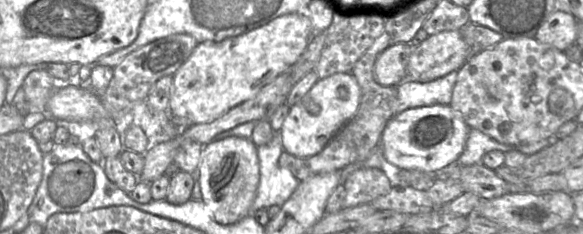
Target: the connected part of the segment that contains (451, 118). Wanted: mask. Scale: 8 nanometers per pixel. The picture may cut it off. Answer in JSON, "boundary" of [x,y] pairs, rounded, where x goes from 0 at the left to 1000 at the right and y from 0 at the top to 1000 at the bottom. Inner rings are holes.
{"boundary":[[[739,449],[696,466],[662,530],[652,598],[660,679],[688,722],[746,739],[782,692],[794,650],[804,543],[770,449]]]}

